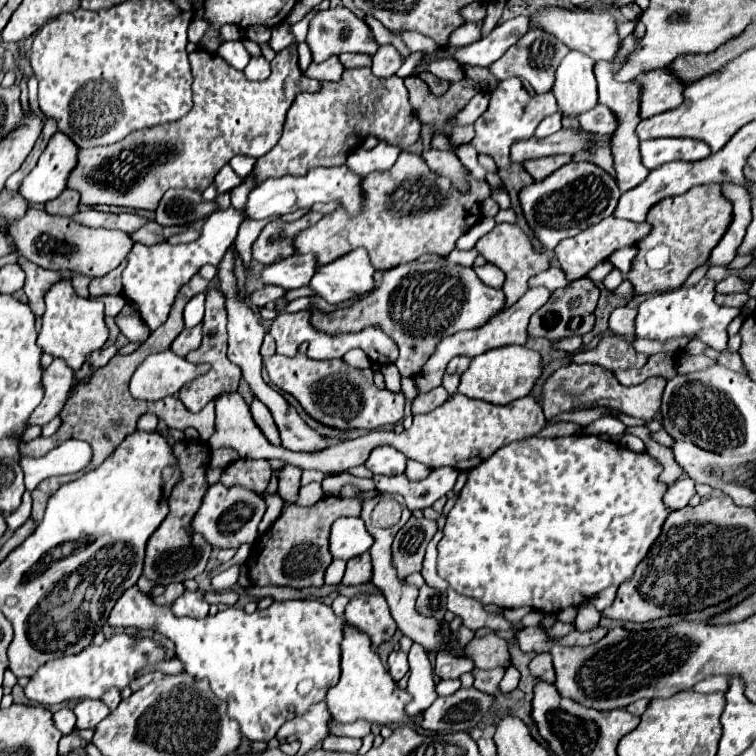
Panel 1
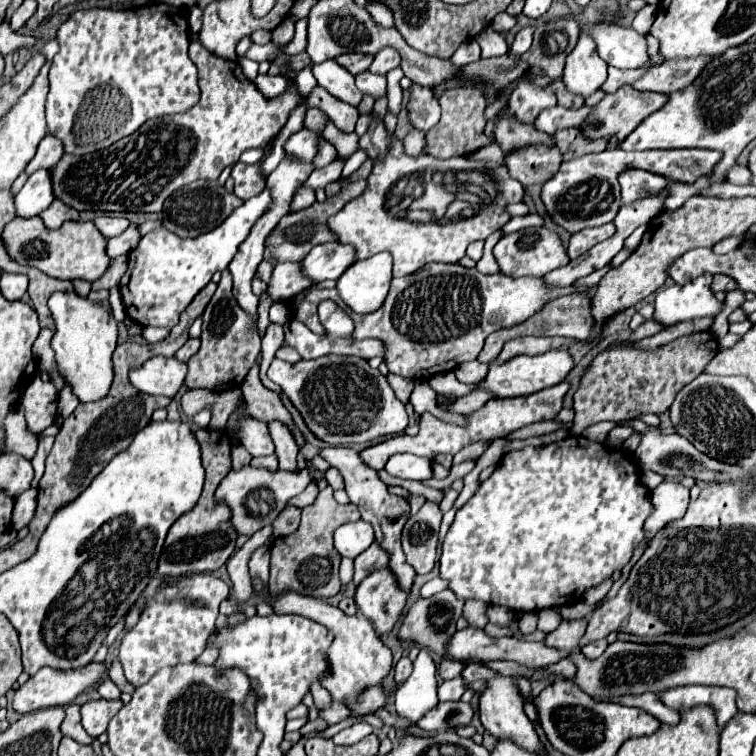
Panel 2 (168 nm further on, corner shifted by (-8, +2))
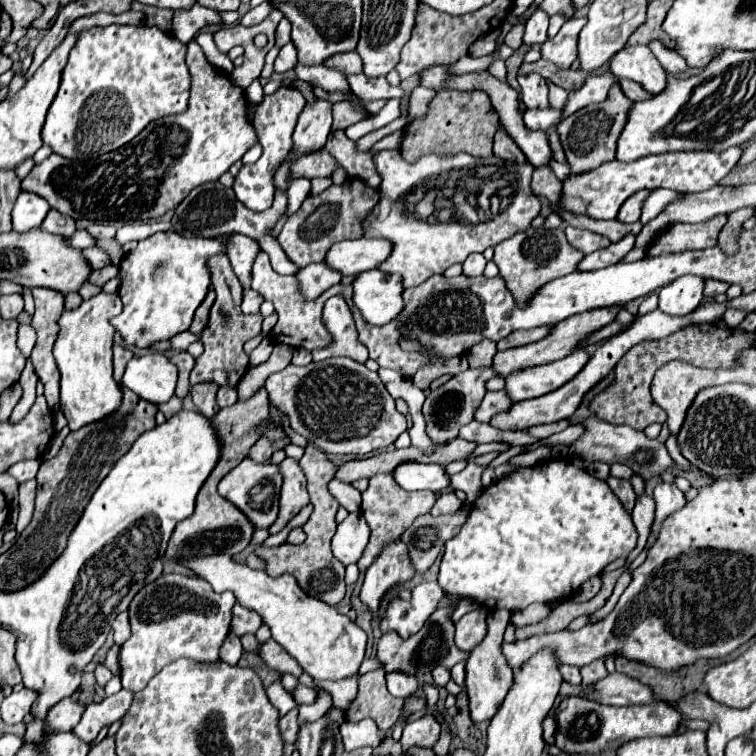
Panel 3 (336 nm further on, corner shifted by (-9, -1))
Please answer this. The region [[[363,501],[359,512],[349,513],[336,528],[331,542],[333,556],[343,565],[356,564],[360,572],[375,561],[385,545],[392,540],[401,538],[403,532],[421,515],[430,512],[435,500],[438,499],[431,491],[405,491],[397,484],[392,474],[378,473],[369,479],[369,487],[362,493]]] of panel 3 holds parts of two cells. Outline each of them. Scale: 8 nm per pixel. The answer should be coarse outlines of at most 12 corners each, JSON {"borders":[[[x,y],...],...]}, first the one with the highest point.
{"borders":[[[392,474],[369,479],[359,509],[370,530],[360,572],[438,499],[405,491]],[[360,512],[349,513],[336,528],[333,556],[356,564],[369,542]]]}

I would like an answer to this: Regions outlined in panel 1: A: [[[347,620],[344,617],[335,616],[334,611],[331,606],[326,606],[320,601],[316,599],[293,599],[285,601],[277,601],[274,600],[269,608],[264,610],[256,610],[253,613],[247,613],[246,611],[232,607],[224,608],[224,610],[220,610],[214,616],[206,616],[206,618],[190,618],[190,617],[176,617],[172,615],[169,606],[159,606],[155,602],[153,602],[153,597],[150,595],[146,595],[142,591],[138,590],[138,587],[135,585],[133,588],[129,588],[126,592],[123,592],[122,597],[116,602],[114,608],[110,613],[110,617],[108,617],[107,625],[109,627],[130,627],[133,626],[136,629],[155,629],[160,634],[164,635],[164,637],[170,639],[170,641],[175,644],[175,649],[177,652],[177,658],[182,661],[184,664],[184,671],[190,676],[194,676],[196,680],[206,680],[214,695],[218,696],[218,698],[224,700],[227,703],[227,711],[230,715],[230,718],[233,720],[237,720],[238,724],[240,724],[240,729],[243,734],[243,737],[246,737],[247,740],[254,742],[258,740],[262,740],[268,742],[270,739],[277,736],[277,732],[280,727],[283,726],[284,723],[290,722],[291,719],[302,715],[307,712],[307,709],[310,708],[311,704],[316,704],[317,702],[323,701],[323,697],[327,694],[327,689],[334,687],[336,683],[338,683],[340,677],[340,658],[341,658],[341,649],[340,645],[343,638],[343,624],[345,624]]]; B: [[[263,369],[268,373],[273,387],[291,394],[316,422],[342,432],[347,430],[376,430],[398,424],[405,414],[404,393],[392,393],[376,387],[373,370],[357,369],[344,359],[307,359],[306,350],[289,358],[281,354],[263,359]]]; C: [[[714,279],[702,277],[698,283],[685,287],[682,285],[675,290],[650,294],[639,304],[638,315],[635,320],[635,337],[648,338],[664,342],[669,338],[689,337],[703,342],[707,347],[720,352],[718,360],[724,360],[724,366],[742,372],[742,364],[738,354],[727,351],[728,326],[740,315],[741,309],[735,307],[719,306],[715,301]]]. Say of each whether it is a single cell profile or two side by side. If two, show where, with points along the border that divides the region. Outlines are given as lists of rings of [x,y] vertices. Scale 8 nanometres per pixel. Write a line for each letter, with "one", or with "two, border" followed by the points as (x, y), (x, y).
A: one
B: one
C: one

